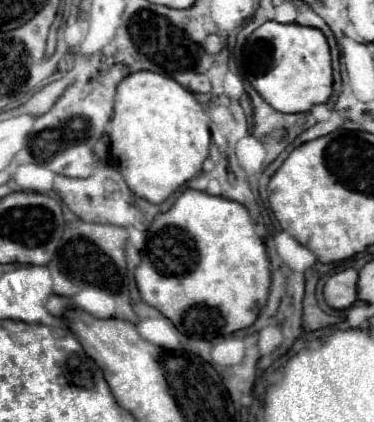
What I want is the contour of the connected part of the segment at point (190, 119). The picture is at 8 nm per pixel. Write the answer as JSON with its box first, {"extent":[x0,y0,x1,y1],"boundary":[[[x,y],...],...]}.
{"extent":[111,70,211,202],"boundary":[[[141,70],[129,74],[121,80],[115,94],[115,112],[111,118],[111,158],[119,166],[123,178],[127,178],[127,186],[139,196],[149,202],[165,202],[181,184],[197,176],[203,166],[203,160],[209,156],[211,146],[211,132],[209,132],[209,118],[201,104],[195,100],[195,94],[183,88],[169,76]]]}

